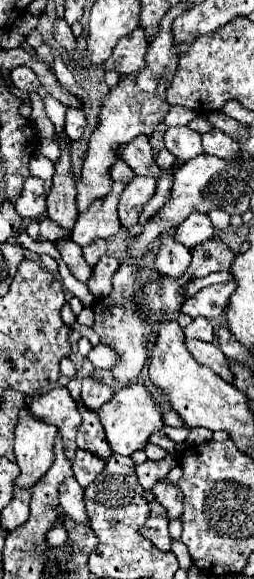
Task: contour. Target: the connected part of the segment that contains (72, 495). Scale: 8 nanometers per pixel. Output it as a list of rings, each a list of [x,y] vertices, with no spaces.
[[[69,479],[59,487],[59,503],[69,521],[91,525],[91,521],[87,519],[85,503],[83,503],[83,487],[79,487],[75,479]]]

